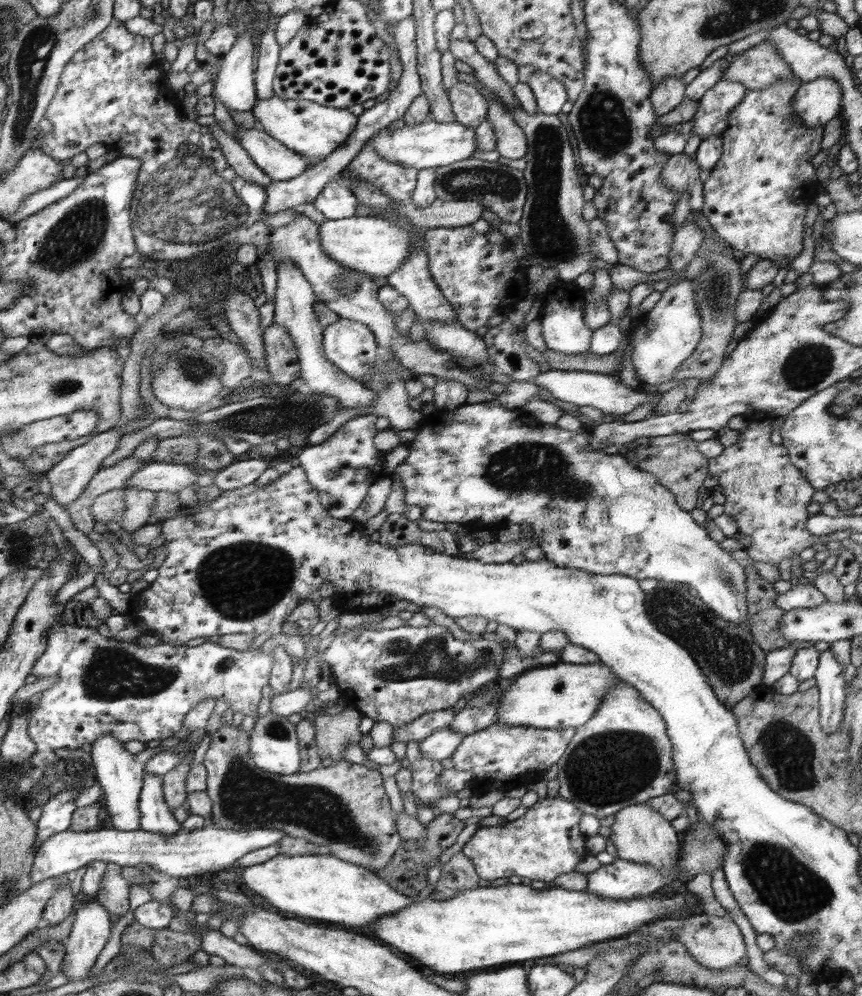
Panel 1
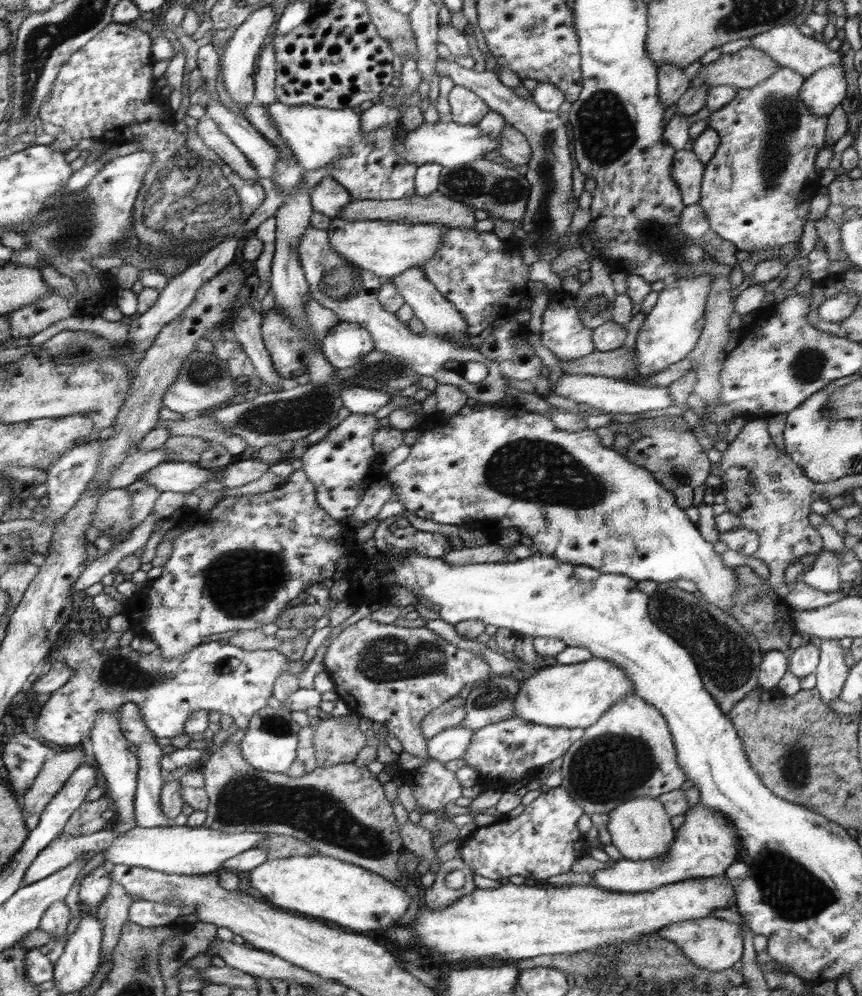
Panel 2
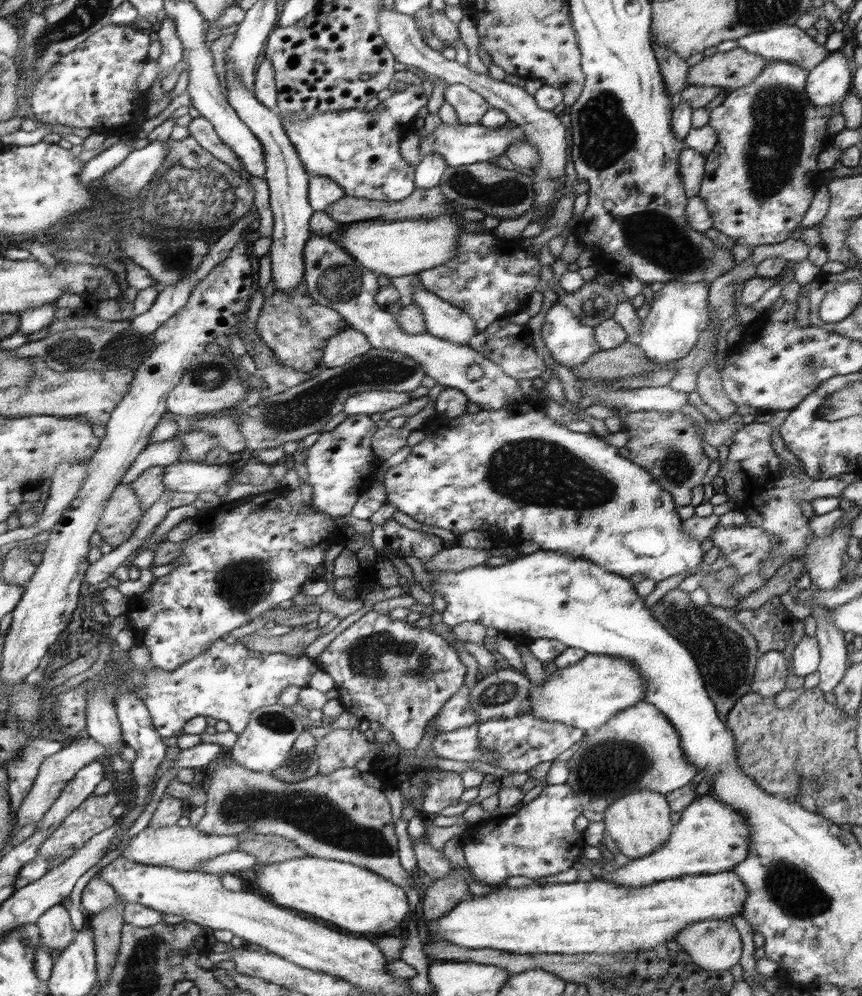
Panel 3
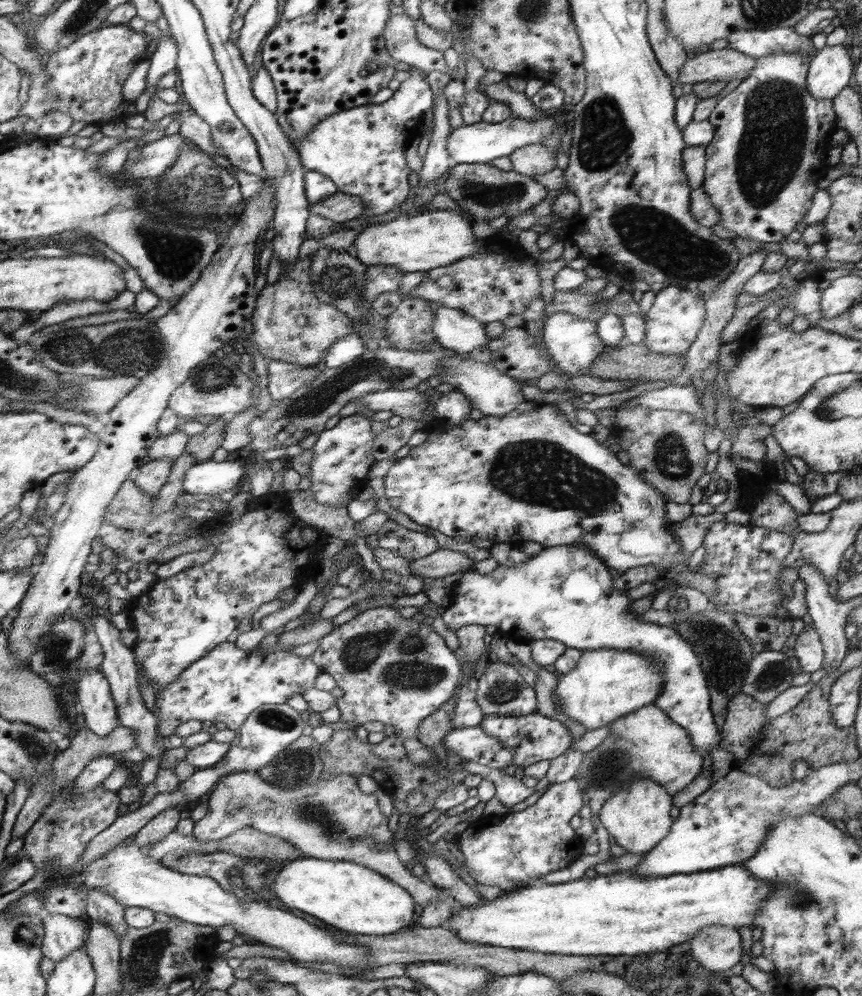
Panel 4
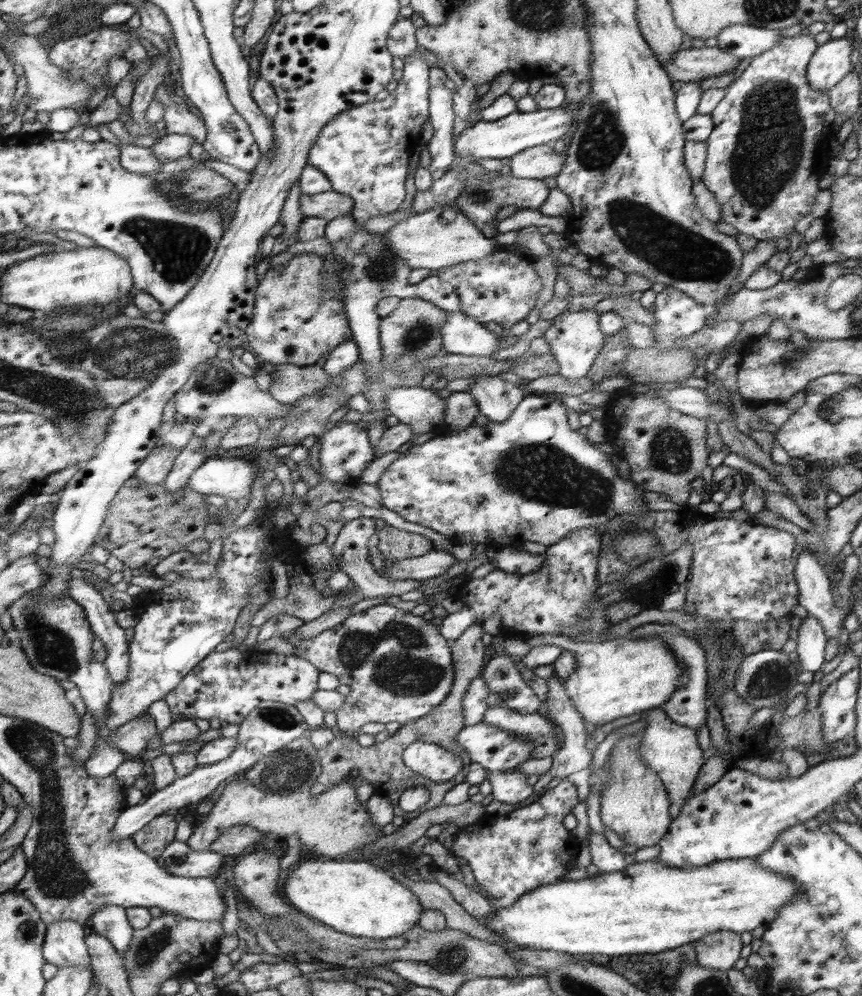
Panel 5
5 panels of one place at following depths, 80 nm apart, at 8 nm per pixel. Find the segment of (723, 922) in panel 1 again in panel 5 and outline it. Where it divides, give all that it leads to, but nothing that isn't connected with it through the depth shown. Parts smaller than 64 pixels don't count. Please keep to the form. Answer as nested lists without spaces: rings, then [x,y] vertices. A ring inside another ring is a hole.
[[[717,930],[694,942],[696,963],[699,965],[729,971],[734,962],[742,958],[744,942],[741,934],[729,930]]]

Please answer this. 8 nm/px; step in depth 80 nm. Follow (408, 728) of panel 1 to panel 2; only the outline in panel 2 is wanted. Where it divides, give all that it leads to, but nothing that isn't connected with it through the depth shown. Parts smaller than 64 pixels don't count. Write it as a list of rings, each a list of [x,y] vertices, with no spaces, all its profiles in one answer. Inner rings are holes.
[[[454,696],[452,700],[444,702],[442,706],[438,706],[432,710],[430,714],[422,720],[422,736],[427,740],[440,734],[443,730],[457,728],[464,721],[465,704],[460,696]]]

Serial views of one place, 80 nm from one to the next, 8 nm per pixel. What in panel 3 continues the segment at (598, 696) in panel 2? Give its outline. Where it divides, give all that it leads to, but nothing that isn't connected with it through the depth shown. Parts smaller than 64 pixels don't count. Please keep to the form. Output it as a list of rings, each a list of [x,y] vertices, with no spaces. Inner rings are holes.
[[[587,654],[580,662],[546,676],[542,685],[532,685],[528,714],[544,722],[562,722],[585,732],[594,731],[618,712],[644,701],[646,686],[636,668],[630,659]]]

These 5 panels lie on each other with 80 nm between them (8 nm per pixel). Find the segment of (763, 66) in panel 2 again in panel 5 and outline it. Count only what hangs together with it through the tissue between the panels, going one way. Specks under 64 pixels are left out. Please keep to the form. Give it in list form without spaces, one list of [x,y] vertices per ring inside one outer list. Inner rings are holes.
[[[688,47],[675,52],[675,55],[661,63],[673,81],[684,83],[704,80],[724,71],[734,71],[742,58],[736,58],[729,52],[722,52],[718,47]]]

